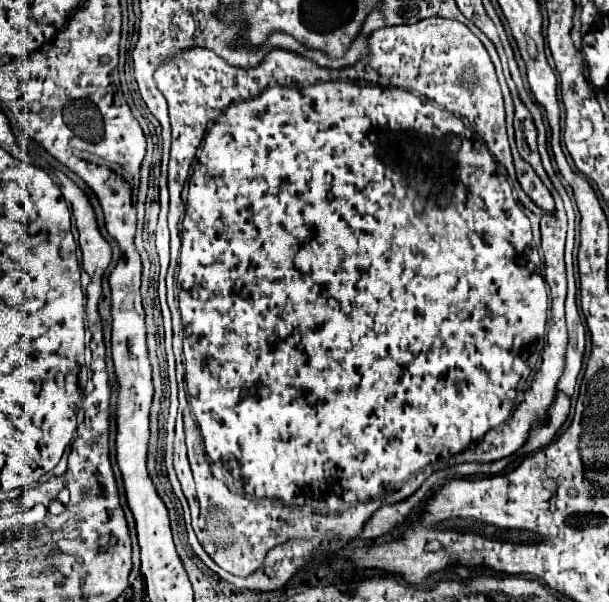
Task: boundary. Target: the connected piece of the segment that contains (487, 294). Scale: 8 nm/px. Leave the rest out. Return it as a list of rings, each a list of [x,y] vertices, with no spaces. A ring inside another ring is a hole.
[[[425,18],[413,26],[393,26],[373,32],[369,38],[369,50],[371,58],[343,70],[333,70],[331,74],[331,70],[319,68],[317,64],[283,50],[273,50],[259,68],[243,70],[225,64],[225,60],[213,56],[213,52],[205,48],[191,48],[179,52],[173,60],[167,60],[155,72],[157,88],[169,104],[173,130],[169,158],[171,200],[181,200],[183,184],[191,176],[185,214],[177,224],[177,234],[181,238],[177,300],[183,338],[181,346],[175,346],[175,354],[183,362],[183,378],[187,382],[191,412],[197,420],[205,448],[201,452],[201,460],[189,462],[201,504],[201,530],[195,530],[195,534],[213,562],[235,576],[253,574],[253,570],[261,568],[265,552],[285,540],[355,538],[365,520],[383,504],[383,500],[385,504],[395,504],[401,498],[405,500],[405,496],[411,496],[415,488],[423,484],[431,470],[441,470],[449,464],[462,462],[489,462],[513,454],[525,444],[533,426],[531,422],[541,418],[539,414],[543,414],[553,402],[557,380],[563,372],[565,344],[569,340],[565,319],[567,279],[564,261],[567,215],[554,186],[550,192],[555,209],[543,212],[529,200],[517,180],[506,130],[502,91],[485,46],[465,24],[457,20]],[[461,116],[469,120],[469,126],[465,126]],[[540,243],[543,248],[543,276],[549,284],[551,298],[549,316],[548,293],[541,276]],[[546,331],[547,344],[543,338]],[[540,361],[541,366],[537,368],[529,390],[517,404],[517,396],[525,390],[529,376]],[[475,446],[477,458],[465,456],[465,450],[475,450]]]

